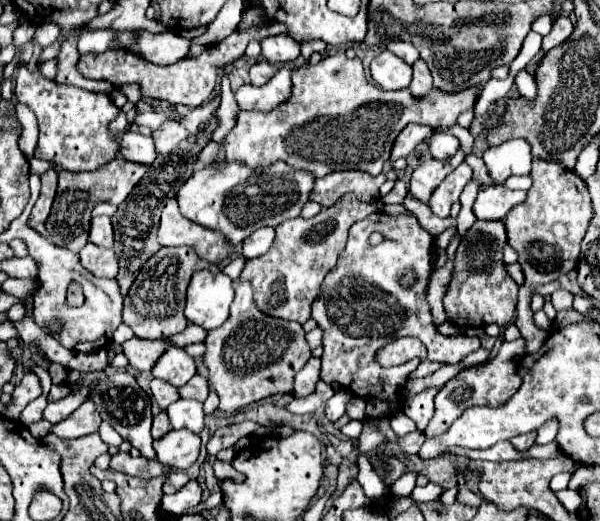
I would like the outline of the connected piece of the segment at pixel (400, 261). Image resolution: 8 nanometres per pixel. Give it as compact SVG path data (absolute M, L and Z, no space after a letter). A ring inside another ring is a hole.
M380 212L352 224L344 252L338 256L338 264L326 274L320 296L312 304L312 318L324 330L322 380L326 384L336 382L356 396L386 402L390 414L394 414L402 408L402 394L408 376L416 370L420 358L384 368L376 360L376 352L382 346L402 336L416 336L426 346L428 360L448 364L456 364L466 354L480 348L480 338L466 338L464 334L444 336L432 320L430 306L426 302L426 288L434 264L432 244L434 238L412 216L388 216ZM372 232L382 232L388 240L378 246L370 246L368 236ZM410 268L416 272L416 284L402 288L398 278Z

